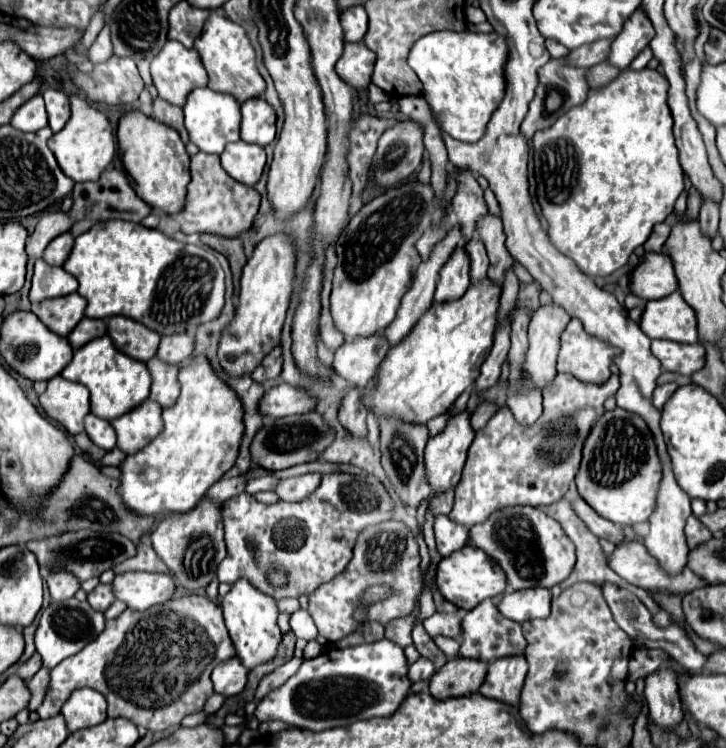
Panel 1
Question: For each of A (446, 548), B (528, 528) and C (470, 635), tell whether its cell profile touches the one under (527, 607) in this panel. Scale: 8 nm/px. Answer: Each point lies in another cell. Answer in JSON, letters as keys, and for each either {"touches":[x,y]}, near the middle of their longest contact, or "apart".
{"A":"apart","B":{"touches":[530,588]},"C":{"touches":[505,616]}}

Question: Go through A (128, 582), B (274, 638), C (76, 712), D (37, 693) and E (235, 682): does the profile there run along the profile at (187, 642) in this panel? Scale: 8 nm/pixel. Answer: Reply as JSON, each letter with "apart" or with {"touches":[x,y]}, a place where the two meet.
{"A":{"touches":[150,606]},"B":{"touches":[227,629]},"C":{"touches":[91,688]},"D":{"touches":[45,691]},"E":{"touches":[213,669]}}

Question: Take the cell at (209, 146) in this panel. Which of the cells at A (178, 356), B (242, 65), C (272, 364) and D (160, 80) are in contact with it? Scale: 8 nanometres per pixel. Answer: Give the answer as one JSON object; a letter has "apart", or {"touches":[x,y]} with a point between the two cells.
{"A":"apart","B":{"touches":[224,92]},"C":"apart","D":{"touches":[190,92]}}

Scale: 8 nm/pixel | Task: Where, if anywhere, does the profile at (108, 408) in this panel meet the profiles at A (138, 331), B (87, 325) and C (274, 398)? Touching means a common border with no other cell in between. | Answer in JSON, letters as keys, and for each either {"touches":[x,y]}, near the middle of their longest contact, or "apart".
{"A":{"touches":[123,352]},"B":{"touches":[91,340]},"C":"apart"}

